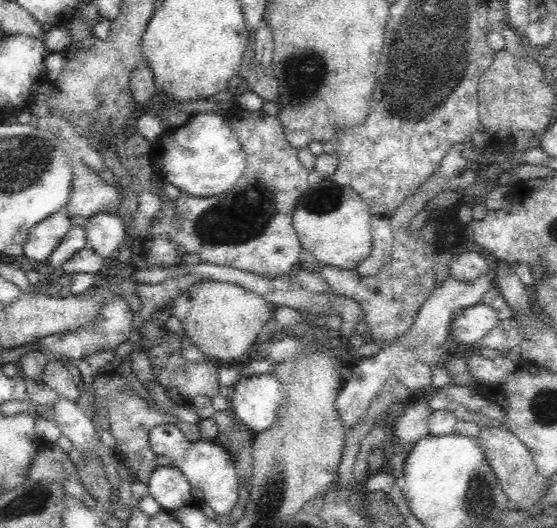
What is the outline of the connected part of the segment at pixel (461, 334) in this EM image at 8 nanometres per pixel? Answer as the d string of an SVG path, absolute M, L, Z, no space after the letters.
M482 302L463 309L452 319L450 338L458 344L478 346L480 339L497 324L498 312Z

